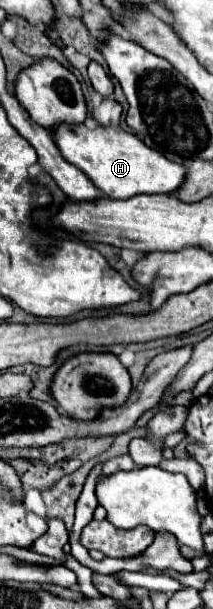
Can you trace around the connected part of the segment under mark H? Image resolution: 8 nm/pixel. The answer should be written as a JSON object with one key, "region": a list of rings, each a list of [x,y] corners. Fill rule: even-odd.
{"region":[[[61,126],[53,132],[53,138],[63,154],[63,158],[85,172],[93,184],[105,192],[107,198],[127,200],[137,194],[171,194],[181,188],[187,176],[187,166],[167,160],[157,150],[145,146],[145,142],[125,130],[95,126]]]}

